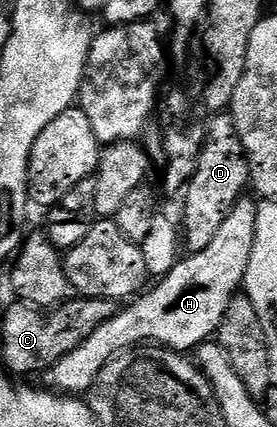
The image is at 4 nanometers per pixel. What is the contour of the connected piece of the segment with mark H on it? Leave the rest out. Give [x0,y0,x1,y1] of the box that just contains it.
[43,195,260,394]

